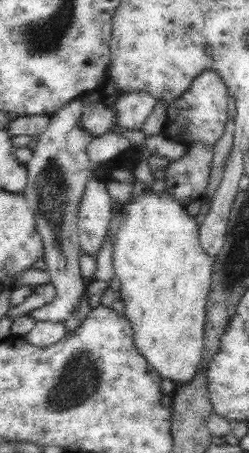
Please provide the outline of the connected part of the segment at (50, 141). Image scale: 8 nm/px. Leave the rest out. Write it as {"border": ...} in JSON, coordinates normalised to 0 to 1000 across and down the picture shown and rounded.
{"border":[[[329,216],[297,219],[205,254],[185,287],[145,307],[153,318],[129,351],[104,362],[112,397],[96,426],[173,534],[181,596],[225,636],[209,667],[112,691],[149,709],[261,711],[345,645],[317,585],[325,547],[309,490],[321,437],[345,402],[373,389],[349,329],[382,300],[329,285],[329,238],[341,232]]]}

